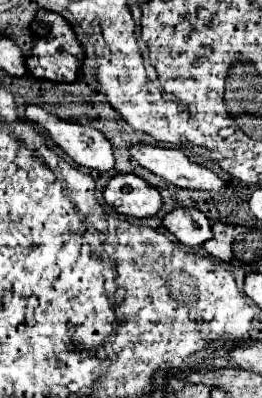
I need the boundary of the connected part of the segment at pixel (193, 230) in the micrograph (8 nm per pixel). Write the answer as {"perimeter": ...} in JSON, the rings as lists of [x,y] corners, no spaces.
{"perimeter":[[[179,207],[163,219],[163,225],[187,247],[199,247],[205,241],[213,239],[211,221],[197,209]]]}

